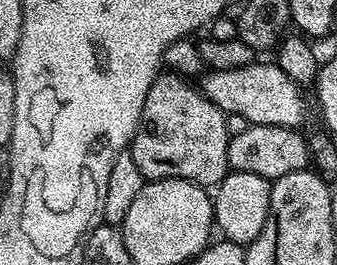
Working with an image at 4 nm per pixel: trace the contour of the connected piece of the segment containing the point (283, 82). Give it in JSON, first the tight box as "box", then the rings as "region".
{"box":[203,59,304,129],"region":[[[256,59],[245,67],[233,67],[233,71],[204,72],[203,93],[222,113],[241,115],[248,125],[280,125],[286,129],[302,126],[304,90],[279,65],[261,61]]]}

